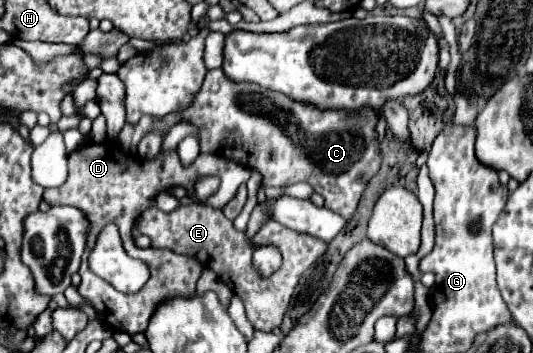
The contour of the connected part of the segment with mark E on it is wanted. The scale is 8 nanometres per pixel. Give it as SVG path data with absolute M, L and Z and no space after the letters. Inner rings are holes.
M196 203L180 205L180 209L174 209L172 213L164 213L158 207L146 209L140 215L136 229L152 239L152 247L164 247L180 255L196 257L204 267L210 267L220 277L220 281L244 301L248 321L258 331L272 331L282 323L300 277L316 263L316 259L320 259L326 253L328 247L324 241L282 227L278 221L264 223L262 229L256 233L256 237L248 239L244 231L236 231L232 221L224 219L222 211ZM268 243L278 245L284 261L282 267L272 277L262 279L252 269L252 253L254 249L258 249L258 245L268 245Z

